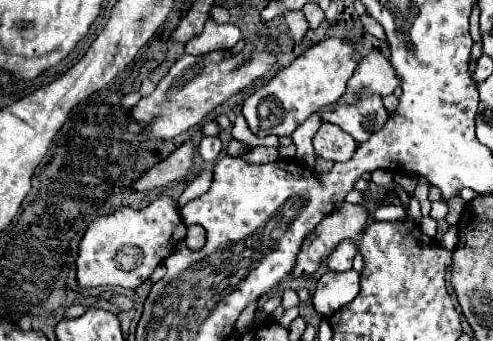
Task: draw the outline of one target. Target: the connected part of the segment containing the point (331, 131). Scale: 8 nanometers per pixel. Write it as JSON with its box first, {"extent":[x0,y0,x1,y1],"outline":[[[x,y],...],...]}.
{"extent":[313,124,357,162],"outline":[[[321,124],[321,128],[313,136],[313,148],[319,158],[331,160],[331,162],[345,162],[353,156],[357,144],[339,126]]]}

